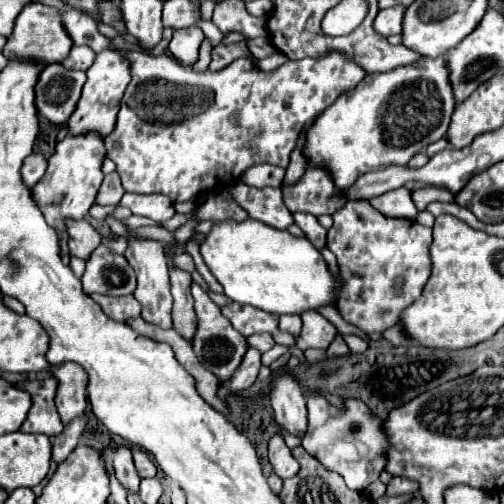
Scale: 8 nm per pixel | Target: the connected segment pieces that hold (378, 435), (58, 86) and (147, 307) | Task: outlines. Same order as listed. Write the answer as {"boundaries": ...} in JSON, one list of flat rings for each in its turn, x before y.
{"boundaries":[[[313,396,307,400,307,420,309,420,309,428,303,436,303,448,315,456,325,468,341,474,345,478,345,484,351,490,365,490,365,486,369,486,371,482,379,480,379,474,385,470,385,448,389,446,387,440,387,432,383,428,383,420,379,416,373,416,373,412,369,412,369,406,363,400,343,400,343,408,337,408,333,404,329,404,323,396]],[[47,64,35,90,37,112,51,124,65,124,81,96,85,72,71,72,63,64]],[[131,240,129,248,125,252,125,258,129,260,129,264,133,266,133,270,137,272,137,288,135,288,135,298,141,304,141,318,149,324,157,324,159,328,173,328,173,318,171,318,171,308,173,308,173,296,169,292,169,266,167,266,167,258,163,254,163,244,161,242,153,242,153,240]]]}

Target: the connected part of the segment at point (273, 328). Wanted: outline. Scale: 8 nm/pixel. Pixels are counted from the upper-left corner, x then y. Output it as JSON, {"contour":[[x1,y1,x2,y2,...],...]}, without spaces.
{"contour":[[229,302,221,308,221,314,225,318,229,318,229,322,243,334,243,336,251,336,257,332,269,332,277,344,287,344,294,356,298,357,301,364,306,363,303,351,295,348,295,338,291,334,279,332,277,322,279,316,273,316,269,312,261,312,261,308,249,308,249,306,241,306,237,302]]}

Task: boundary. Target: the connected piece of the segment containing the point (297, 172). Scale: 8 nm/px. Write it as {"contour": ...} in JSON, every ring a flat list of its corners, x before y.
{"contour":[[301,132,301,138,299,138,297,148,295,148,293,154,291,154,291,162,289,162,289,166,287,166,287,174,285,174,283,184,293,184,293,182,297,182,297,180,303,176,303,172,305,172,305,168,307,168,307,162,305,162,305,158,301,156,301,148,303,148,303,132]]}

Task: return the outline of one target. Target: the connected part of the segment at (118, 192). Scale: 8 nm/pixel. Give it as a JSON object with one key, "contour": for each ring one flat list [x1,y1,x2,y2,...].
{"contour":[[113,172,113,174,105,176,95,202,101,204,101,206,117,206,117,202,121,200,123,194,125,194,125,190,123,190,123,186,119,182,119,174]]}

